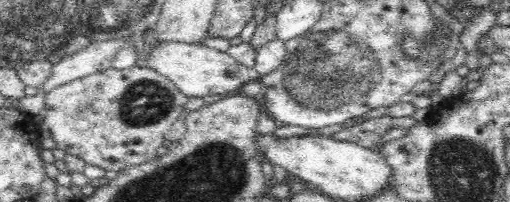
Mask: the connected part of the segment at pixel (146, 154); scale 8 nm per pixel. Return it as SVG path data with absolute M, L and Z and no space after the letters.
M132 66L126 69L110 68L103 72L60 85L45 93L45 107L42 117L46 129L56 141L57 149L82 158L90 165L105 171L119 172L121 169L142 165L158 160L157 150L163 146L171 125L184 116L187 99L168 78L148 68Z

